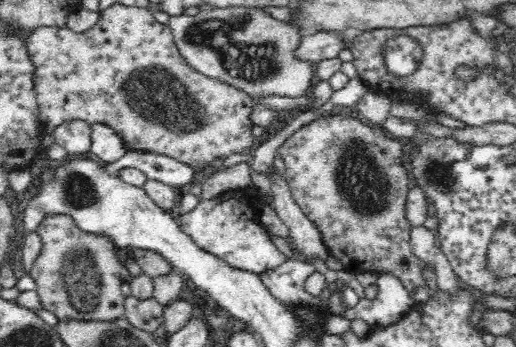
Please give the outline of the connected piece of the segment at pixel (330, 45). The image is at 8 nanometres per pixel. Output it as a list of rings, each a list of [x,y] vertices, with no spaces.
[[[332,32],[304,35],[298,39],[292,58],[313,65],[323,59],[336,58],[342,47],[341,40]]]

